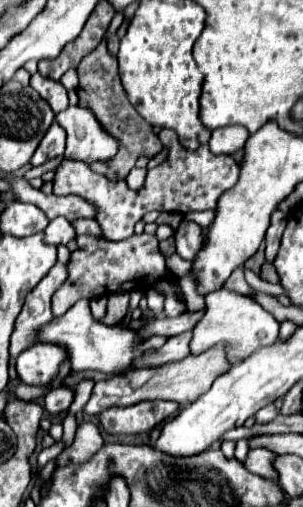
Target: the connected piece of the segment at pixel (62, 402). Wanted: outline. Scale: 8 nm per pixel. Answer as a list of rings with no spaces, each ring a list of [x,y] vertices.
[[[59,386],[55,390],[49,390],[45,396],[45,410],[49,414],[61,414],[67,412],[71,402],[75,398],[75,390],[69,386]]]

